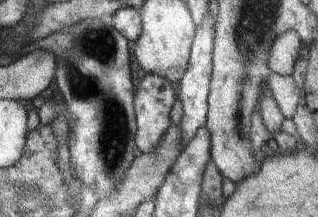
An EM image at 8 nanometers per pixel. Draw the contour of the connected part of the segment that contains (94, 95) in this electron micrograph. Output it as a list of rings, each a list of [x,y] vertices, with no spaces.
[[[87,19],[82,23],[72,26],[65,32],[60,32],[54,34],[53,36],[48,36],[46,39],[40,40],[38,46],[40,49],[46,48],[46,50],[54,53],[58,58],[58,71],[57,71],[57,84],[60,91],[63,93],[65,102],[67,106],[70,107],[69,110],[71,114],[75,117],[75,124],[72,124],[73,130],[73,143],[71,144],[71,152],[73,155],[74,169],[77,178],[83,181],[85,187],[95,189],[96,195],[99,199],[111,198],[114,192],[121,186],[124,180],[128,179],[129,171],[134,165],[136,158],[136,148],[137,146],[137,134],[139,133],[139,116],[135,110],[135,98],[136,98],[136,84],[134,84],[134,78],[132,78],[132,56],[130,56],[130,42],[129,39],[121,34],[116,26],[112,24],[108,19]]]

